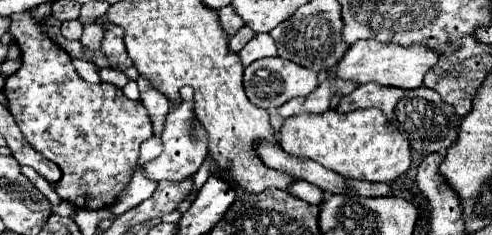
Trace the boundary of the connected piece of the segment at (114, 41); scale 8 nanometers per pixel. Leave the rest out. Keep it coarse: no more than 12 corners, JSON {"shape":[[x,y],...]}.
{"shape":[[108,23],[102,51],[110,67],[124,71],[132,65],[124,47],[124,31]]}

